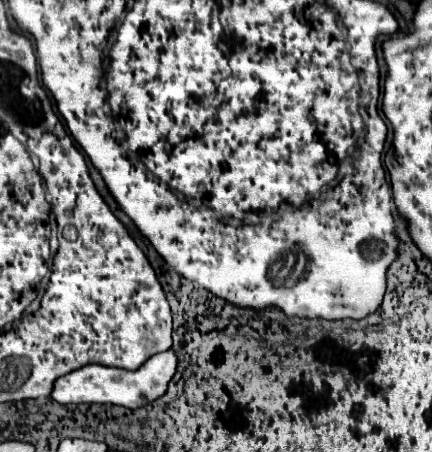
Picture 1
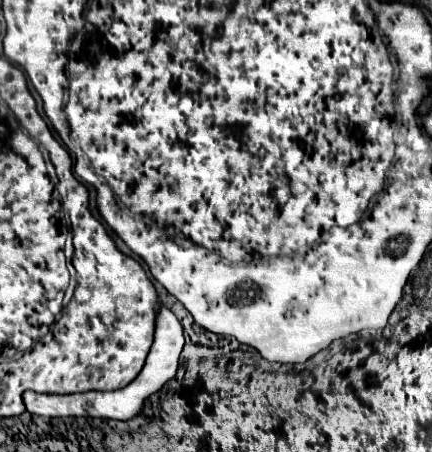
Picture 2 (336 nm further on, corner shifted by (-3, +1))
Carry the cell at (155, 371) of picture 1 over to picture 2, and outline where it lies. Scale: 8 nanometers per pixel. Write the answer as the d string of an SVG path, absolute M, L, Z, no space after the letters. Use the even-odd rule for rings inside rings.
M159 307L157 317L155 317L155 335L153 335L153 345L147 355L145 367L141 373L123 389L115 391L89 391L83 395L47 395L47 393L33 393L25 391L23 401L29 413L41 415L41 417L79 417L79 415L89 415L89 417L101 417L101 419L117 419L117 421L127 421L143 409L143 399L159 391L169 379L175 377L177 373L177 363L179 363L179 353L183 349L183 327L177 321L177 317L167 309Z

